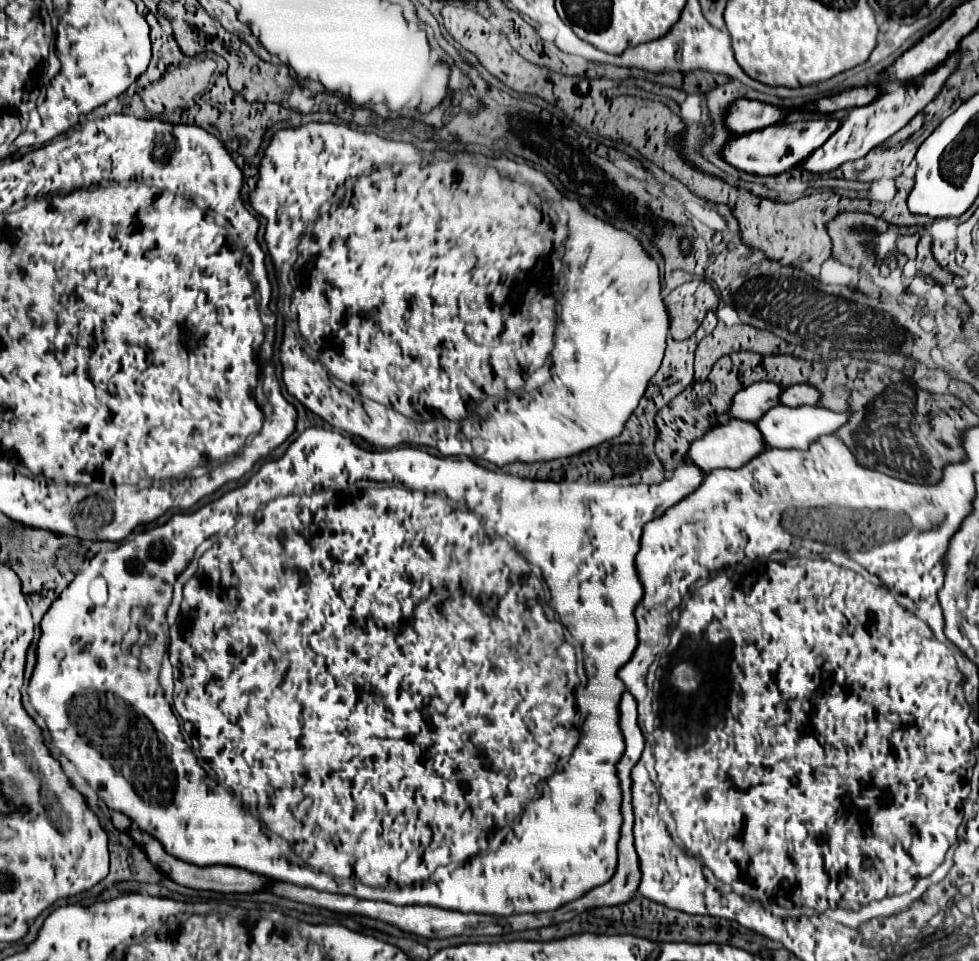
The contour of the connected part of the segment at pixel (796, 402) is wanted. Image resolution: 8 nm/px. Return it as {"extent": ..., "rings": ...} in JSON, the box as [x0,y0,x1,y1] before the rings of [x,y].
{"extent":[781,383,819,407],"rings":[[[807,383],[791,385],[783,389],[781,403],[787,407],[801,407],[801,405],[817,405],[819,403],[819,391]]]}

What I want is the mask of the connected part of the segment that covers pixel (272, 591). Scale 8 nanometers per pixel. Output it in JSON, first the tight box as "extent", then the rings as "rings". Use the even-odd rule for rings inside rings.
{"extent":[29,427,705,917],"rings":[[[311,427],[311,429],[305,429],[305,431],[303,431],[303,433],[301,433],[301,435],[299,435],[299,437],[297,437],[297,439],[295,439],[295,441],[293,441],[293,443],[291,443],[291,445],[289,445],[289,447],[287,447],[287,451],[285,451],[285,455],[283,455],[283,457],[279,457],[279,459],[275,459],[275,461],[266,461],[266,463],[263,463],[263,465],[261,465],[261,469],[259,469],[259,471],[257,471],[257,473],[255,473],[255,475],[253,475],[253,477],[251,477],[251,479],[249,479],[249,481],[247,481],[247,483],[245,483],[245,485],[241,485],[241,487],[237,487],[237,489],[233,489],[233,491],[229,491],[229,493],[225,493],[225,495],[223,495],[223,497],[219,497],[219,499],[215,499],[215,501],[211,501],[211,503],[207,503],[207,505],[203,505],[203,507],[199,507],[199,509],[197,509],[197,511],[193,511],[193,513],[175,513],[175,515],[171,515],[171,519],[169,519],[169,521],[167,521],[167,523],[165,523],[165,525],[159,525],[159,527],[153,527],[153,529],[147,529],[147,531],[141,531],[141,533],[137,533],[137,535],[135,535],[135,537],[133,537],[133,539],[131,539],[131,541],[129,541],[129,543],[125,543],[125,545],[119,545],[119,547],[117,547],[117,549],[113,549],[113,551],[101,551],[101,553],[97,553],[97,555],[95,555],[95,557],[93,557],[93,559],[91,559],[91,563],[89,563],[89,567],[87,567],[87,569],[85,569],[85,571],[81,571],[81,573],[79,573],[79,575],[75,575],[75,579],[73,579],[73,581],[71,581],[71,583],[69,583],[69,587],[67,587],[67,589],[63,589],[63,593],[61,593],[61,595],[59,595],[59,599],[55,599],[55,601],[53,601],[53,605],[51,605],[51,609],[49,609],[49,611],[47,611],[47,613],[45,613],[45,617],[43,617],[43,621],[41,621],[41,639],[39,639],[39,645],[37,645],[37,667],[35,667],[35,671],[33,671],[33,677],[31,677],[31,683],[29,683],[29,699],[31,699],[31,703],[33,703],[33,707],[35,707],[35,709],[37,709],[37,713],[39,713],[39,715],[41,715],[41,717],[43,717],[43,719],[45,719],[45,723],[47,723],[47,727],[49,727],[49,731],[51,731],[51,735],[53,735],[53,741],[55,741],[55,745],[57,745],[57,747],[59,747],[59,749],[61,749],[61,751],[63,751],[63,753],[65,753],[65,757],[67,757],[67,759],[69,759],[69,761],[71,761],[71,763],[75,763],[75,767],[77,767],[77,769],[79,769],[79,773],[81,773],[81,775],[83,775],[83,777],[85,777],[85,779],[87,779],[87,783],[89,783],[89,785],[91,785],[91,787],[93,787],[93,789],[95,789],[95,793],[97,793],[97,795],[99,795],[99,797],[101,797],[101,799],[103,799],[103,801],[105,801],[105,803],[107,803],[107,807],[109,807],[109,809],[115,809],[115,811],[121,811],[121,813],[125,813],[125,815],[129,815],[129,817],[131,817],[131,821],[133,821],[133,823],[137,823],[137,825],[139,825],[139,829],[141,829],[141,831],[147,831],[147,833],[149,833],[149,835],[153,835],[153,837],[155,837],[155,839],[159,839],[159,841],[161,841],[161,843],[163,843],[163,847],[165,847],[165,851],[167,851],[167,853],[169,853],[169,855],[175,855],[175,857],[177,857],[177,859],[183,859],[183,861],[187,861],[187,863],[195,863],[195,865],[215,865],[215,863],[223,863],[223,865],[233,865],[233,867],[243,867],[243,869],[247,869],[247,871],[255,871],[255,873],[263,873],[263,875],[269,875],[269,877],[271,877],[271,879],[277,879],[277,881],[287,881],[287,883],[295,883],[295,885],[301,885],[301,887],[311,887],[311,889],[317,889],[317,891],[327,891],[327,893],[343,893],[343,895],[355,895],[355,897],[361,897],[361,899],[381,899],[381,901],[387,901],[387,903],[393,903],[393,905],[415,905],[415,903],[419,903],[419,905],[423,905],[423,903],[431,903],[431,905],[435,905],[435,907],[451,907],[451,909],[453,909],[453,911],[467,911],[467,913],[471,913],[471,911],[477,911],[477,913],[489,913],[489,915],[499,915],[499,917],[507,917],[507,915],[517,915],[517,913],[539,913],[539,911],[555,911],[555,907],[561,907],[561,905],[563,905],[563,903],[569,903],[569,901],[575,901],[575,899],[577,899],[577,897],[579,897],[579,895],[585,895],[585,893],[587,893],[587,891],[591,891],[591,887],[599,887],[599,885],[603,885],[603,883],[607,883],[607,879],[611,879],[611,875],[613,875],[613,873],[615,873],[615,867],[617,867],[617,843],[619,843],[619,827],[621,827],[621,825],[623,825],[623,817],[621,817],[621,787],[619,787],[619,777],[617,777],[617,767],[615,767],[615,765],[617,765],[617,763],[619,763],[619,759],[621,759],[621,757],[623,757],[623,751],[625,751],[625,739],[623,739],[623,733],[621,733],[621,723],[619,723],[619,721],[621,721],[621,715],[619,715],[619,699],[621,699],[621,695],[623,695],[623,693],[625,693],[625,691],[627,691],[627,689],[625,689],[625,685],[623,685],[623,681],[621,681],[621,679],[619,679],[619,677],[617,677],[617,679],[607,679],[607,675],[605,675],[605,679],[603,679],[603,671],[601,671],[601,659],[599,659],[599,663],[597,663],[597,661],[595,661],[595,663],[593,663],[593,661],[587,661],[587,659],[585,659],[585,675],[587,675],[587,687],[585,687],[585,695],[587,695],[587,713],[585,713],[585,721],[583,721],[583,723],[581,723],[581,725],[579,725],[579,711],[577,711],[577,699],[575,699],[575,689],[577,689],[577,673],[575,673],[575,651],[576,651],[576,653],[577,653],[577,651],[578,651],[578,650],[579,650],[579,651],[582,651],[582,653],[583,653],[583,650],[582,650],[582,648],[583,648],[583,643],[581,643],[581,640],[579,640],[579,639],[575,639],[575,635],[571,635],[571,633],[569,633],[569,631],[567,631],[567,635],[568,635],[568,636],[566,636],[566,638],[569,638],[569,640],[570,640],[570,641],[572,641],[572,645],[571,645],[571,643],[567,643],[567,641],[565,641],[565,633],[563,633],[563,629],[565,629],[565,627],[563,627],[563,625],[561,625],[561,623],[559,623],[559,619],[563,619],[563,611],[571,611],[571,607],[595,607],[595,603],[599,603],[599,607],[603,607],[603,611],[611,611],[611,615],[615,615],[615,619],[619,619],[619,623],[623,623],[623,627],[627,627],[627,631],[631,631],[631,627],[637,627],[637,621],[635,621],[635,617],[633,617],[633,611],[635,611],[635,607],[637,607],[637,603],[639,603],[639,599],[641,599],[641,597],[643,597],[643,587],[641,587],[641,581],[639,581],[639,577],[637,577],[637,571],[635,571],[635,555],[637,555],[637,551],[639,551],[639,541],[641,541],[641,531],[643,531],[643,525],[645,525],[645,523],[649,523],[649,521],[651,521],[651,519],[655,519],[655,517],[661,517],[661,515],[663,515],[663,513],[665,513],[665,511],[667,511],[667,509],[669,509],[669,507],[673,507],[673,505],[675,505],[675,503],[679,503],[679,501],[681,501],[681,499],[685,499],[685,497],[687,497],[687,495],[689,495],[689,493],[693,493],[693,491],[695,491],[695,489],[697,489],[697,487],[699,487],[699,485],[701,485],[701,483],[703,483],[703,479],[705,479],[705,473],[703,473],[703,471],[699,471],[699,467],[695,467],[695,465],[693,465],[693,463],[691,463],[691,461],[685,461],[685,463],[683,463],[683,465],[679,465],[679,467],[677,467],[677,469],[675,469],[675,473],[673,473],[673,477],[669,477],[669,479],[665,479],[665,481],[663,481],[663,483],[659,483],[659,485],[627,485],[627,487],[615,487],[615,485],[597,485],[597,483],[565,483],[565,481],[563,481],[563,483],[553,483],[553,481],[533,481],[533,479],[521,479],[521,477],[517,477],[517,475],[505,475],[505,473],[493,473],[493,471],[487,471],[487,469],[483,469],[483,467],[481,467],[481,465],[475,465],[475,463],[473,463],[473,461],[471,461],[471,459],[467,459],[467,457],[465,457],[465,456],[444,456],[444,457],[439,457],[439,456],[435,456],[435,455],[429,455],[429,453],[427,453],[427,451],[421,451],[421,449],[420,449],[420,448],[419,448],[419,447],[412,447],[412,446],[411,446],[411,445],[409,445],[409,446],[408,446],[408,445],[407,445],[407,446],[401,446],[401,447],[395,447],[395,448],[394,448],[394,449],[389,449],[389,448],[387,448],[387,449],[382,449],[382,450],[377,450],[377,451],[367,451],[367,449],[361,449],[361,447],[359,447],[359,445],[355,445],[355,443],[353,443],[353,441],[351,441],[351,439],[347,439],[347,437],[345,437],[345,435],[341,435],[341,433],[335,433],[335,431],[325,431],[325,429],[317,429],[317,427]],[[217,529],[227,529],[227,531],[221,531],[221,533],[219,533],[219,535],[217,535],[217,543],[215,543],[215,545],[213,545],[213,547],[211,547],[211,549],[207,549],[207,551],[205,551],[205,553],[203,553],[203,552],[202,552],[202,551],[203,551],[203,549],[206,549],[206,548],[207,548],[207,546],[204,546],[204,547],[202,547],[202,548],[201,548],[201,550],[200,550],[200,549],[198,549],[198,550],[197,550],[197,552],[196,552],[196,554],[195,554],[195,549],[197,549],[197,547],[199,547],[199,545],[201,545],[201,541],[205,541],[205,539],[209,539],[209,537],[211,537],[211,535],[215,535],[215,533],[217,533]],[[133,607],[143,607],[143,615],[141,615],[141,617],[143,617],[143,619],[141,619],[141,621],[165,621],[165,611],[167,611],[167,607],[169,607],[169,608],[168,608],[168,611],[167,611],[167,622],[168,622],[168,624],[169,624],[169,625],[170,625],[170,626],[171,626],[171,625],[173,625],[173,626],[171,626],[171,627],[170,627],[170,636],[171,636],[171,637],[170,637],[170,638],[171,638],[171,640],[170,640],[170,645],[169,645],[169,658],[168,658],[168,654],[167,654],[167,653],[166,653],[166,654],[165,654],[165,656],[164,656],[164,659],[163,659],[163,653],[165,653],[165,651],[163,651],[163,649],[165,649],[165,633],[167,633],[167,631],[163,631],[163,639],[159,639],[159,643],[133,643],[133,645],[129,645],[129,647],[123,647],[123,649],[121,649],[121,641],[123,641],[123,635],[125,635],[125,633],[127,633],[127,631],[129,631],[129,633],[127,633],[127,637],[125,637],[125,643],[131,643],[131,641],[133,641],[133,639],[137,639],[137,635],[139,635],[139,629],[137,629],[137,623],[139,623],[139,621],[133,621],[133,615],[131,615],[131,609],[133,609]],[[83,691],[87,691],[87,697],[89,697],[89,699],[93,699],[93,697],[95,697],[95,701],[97,701],[97,703],[101,703],[101,707],[103,707],[103,709],[105,709],[105,711],[107,711],[107,713],[121,713],[121,711],[135,711],[135,715],[131,715],[131,719],[127,719],[127,723],[123,723],[123,731],[115,731],[115,735],[111,735],[111,739],[79,739],[79,731],[75,731],[75,727],[71,727],[71,723],[69,723],[69,715],[67,715],[67,709],[69,709],[69,705],[71,705],[71,699],[73,699],[73,695],[81,695],[81,693],[83,693]],[[171,705],[172,705],[172,706],[173,706],[173,709],[174,709],[174,710],[175,710],[175,712],[176,712],[176,713],[177,713],[177,714],[178,714],[178,716],[179,716],[179,717],[180,717],[180,718],[181,718],[181,723],[183,723],[183,731],[185,731],[185,733],[187,733],[187,737],[189,737],[189,741],[187,741],[187,743],[185,743],[185,741],[183,741],[183,735],[181,735],[181,733],[179,733],[179,729],[177,729],[177,719],[175,719],[175,715],[173,715],[173,711],[171,711]],[[197,759],[199,759],[199,761],[201,761],[201,763],[203,763],[203,767],[205,767],[205,769],[207,769],[207,771],[209,771],[209,775],[211,775],[211,777],[215,777],[215,779],[211,779],[211,777],[207,777],[207,773],[205,773],[205,771],[203,771],[203,769],[201,769],[201,767],[199,767],[199,765],[197,765]],[[439,867],[451,867],[451,869],[449,869],[449,871],[451,871],[451,873],[435,873],[435,871],[437,871],[437,869],[439,869]]]}

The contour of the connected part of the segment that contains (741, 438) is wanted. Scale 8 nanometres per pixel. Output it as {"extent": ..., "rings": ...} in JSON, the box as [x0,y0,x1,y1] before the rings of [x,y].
{"extent":[689,419,765,473],"rings":[[[729,419],[725,425],[715,425],[707,431],[707,435],[703,435],[703,439],[695,441],[689,449],[689,459],[699,465],[705,473],[719,469],[719,467],[729,467],[729,469],[737,469],[743,463],[747,463],[751,457],[759,455],[761,451],[765,451],[763,447],[763,435],[759,435],[759,429],[755,423],[751,421],[741,421],[741,419]]]}

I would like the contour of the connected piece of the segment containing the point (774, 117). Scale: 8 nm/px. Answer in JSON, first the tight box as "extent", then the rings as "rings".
{"extent":[725,99,783,135],"rings":[[[741,99],[735,107],[731,107],[731,111],[727,111],[725,127],[731,133],[741,135],[779,121],[783,121],[783,111],[779,111],[779,107],[755,99]]]}

